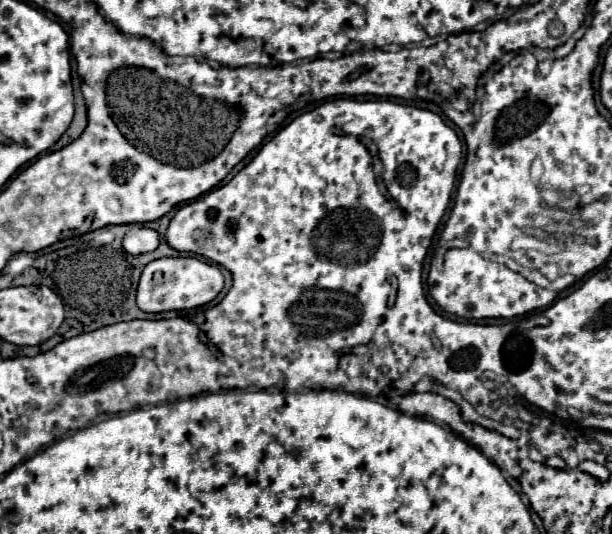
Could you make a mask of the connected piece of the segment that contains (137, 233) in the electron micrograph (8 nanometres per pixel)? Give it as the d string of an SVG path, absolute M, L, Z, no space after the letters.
M132 228L124 238L122 238L122 248L130 252L132 256L152 252L160 242L158 232L148 230L148 228Z

